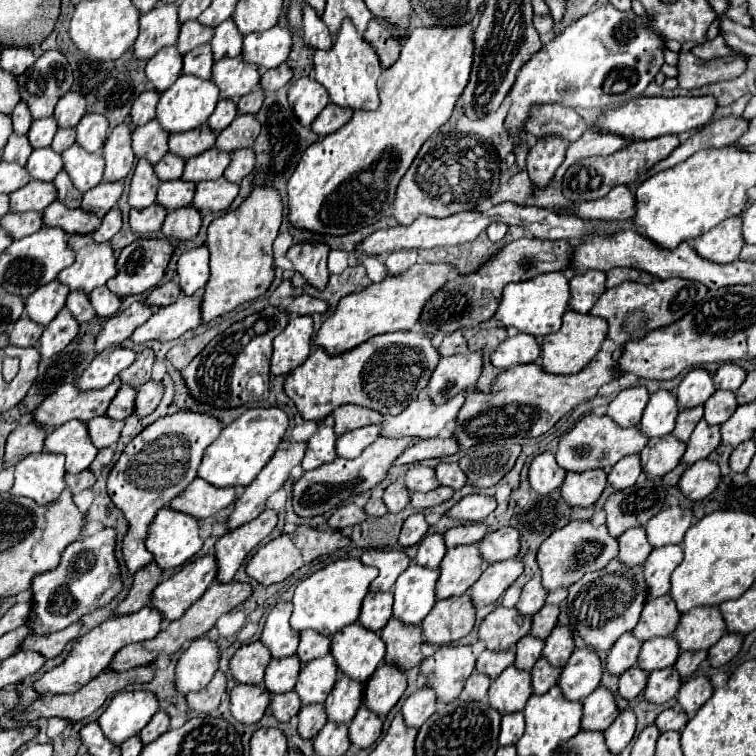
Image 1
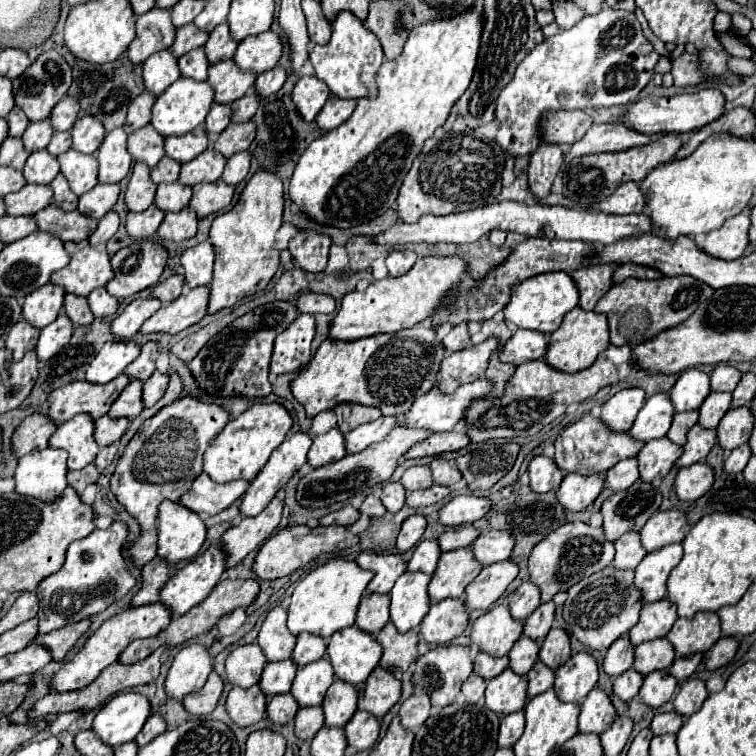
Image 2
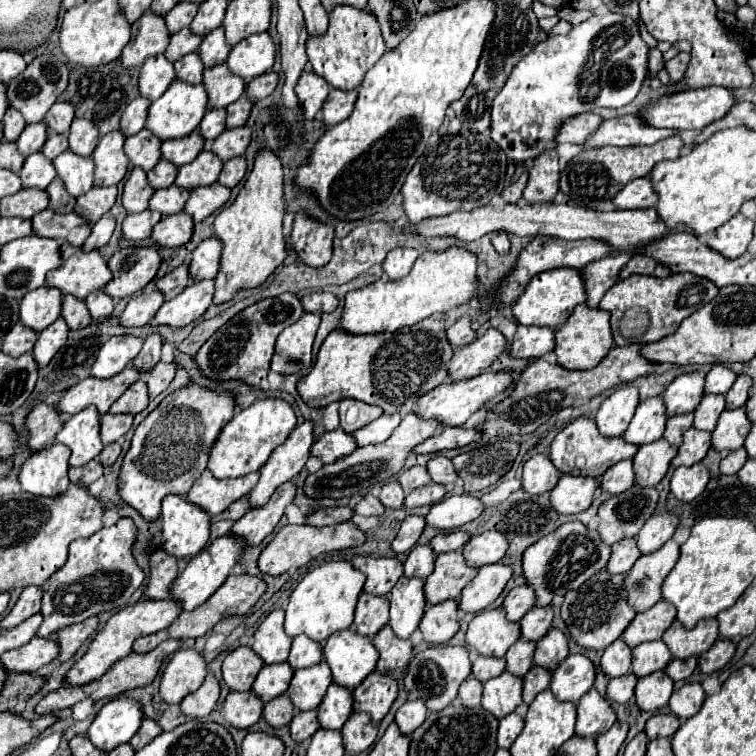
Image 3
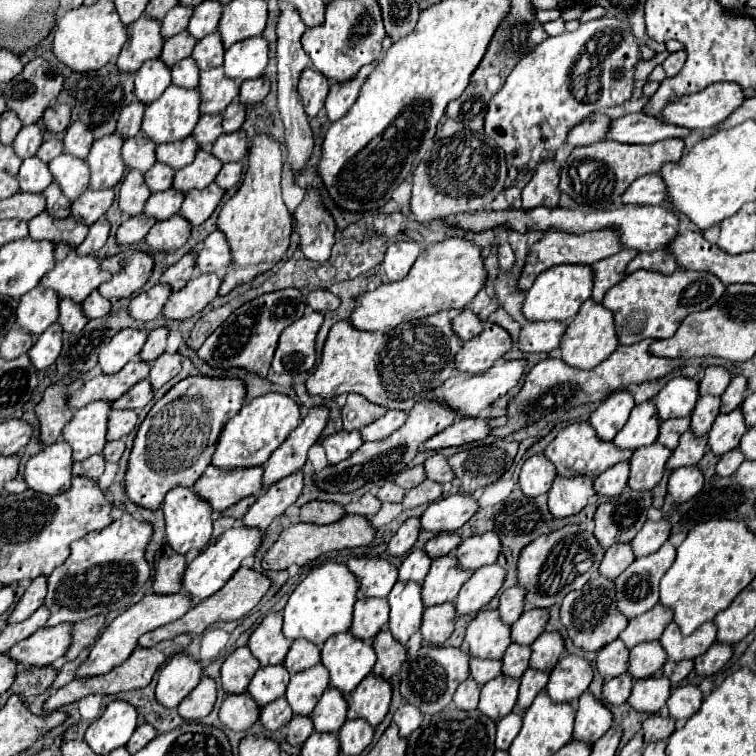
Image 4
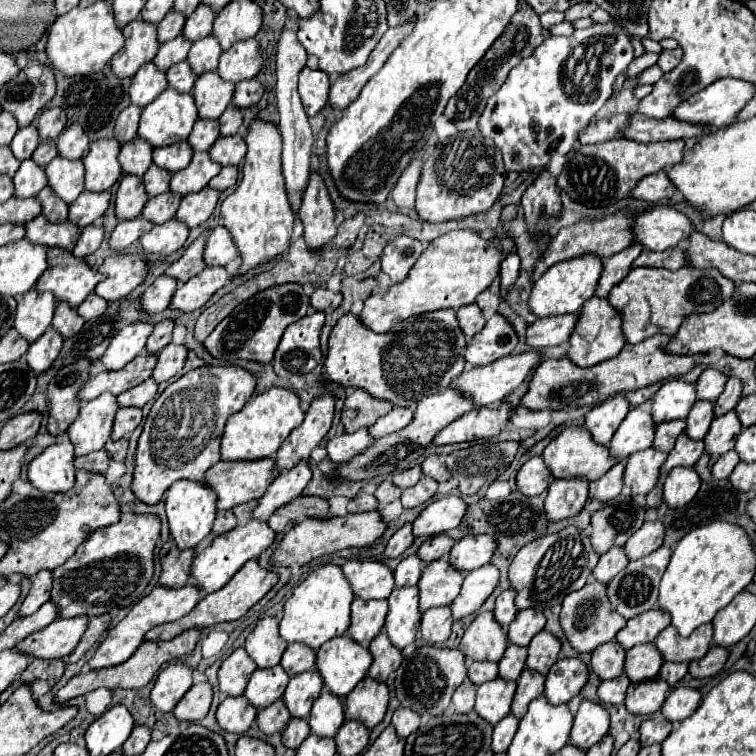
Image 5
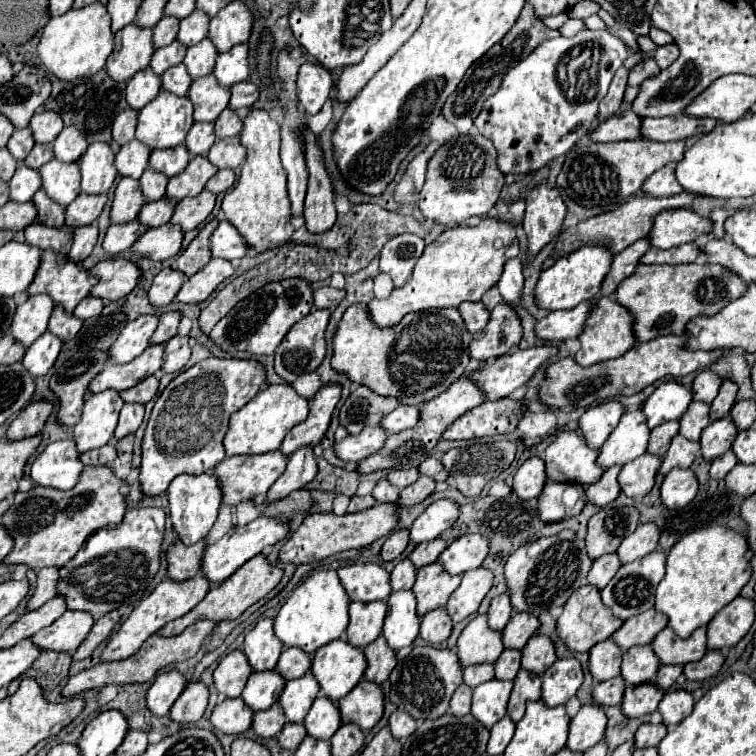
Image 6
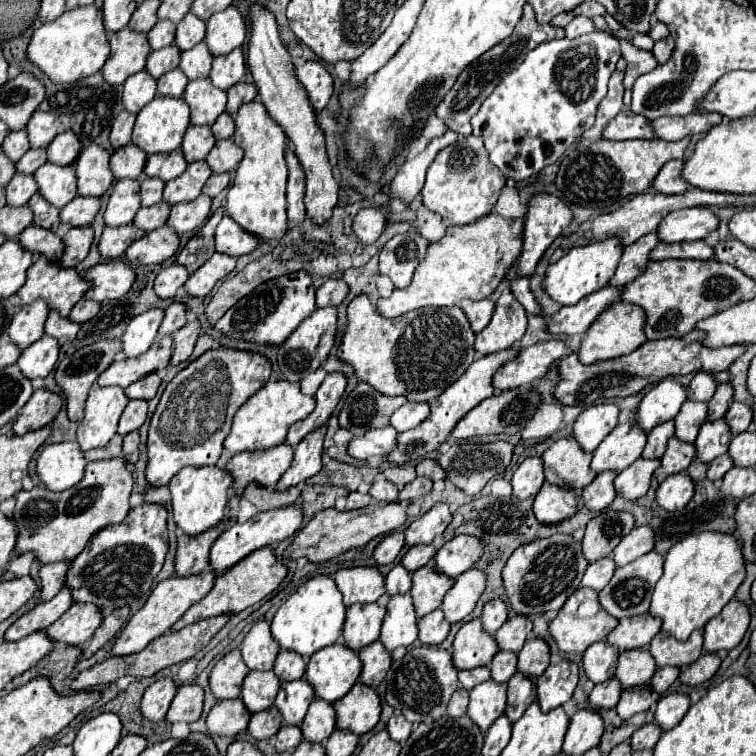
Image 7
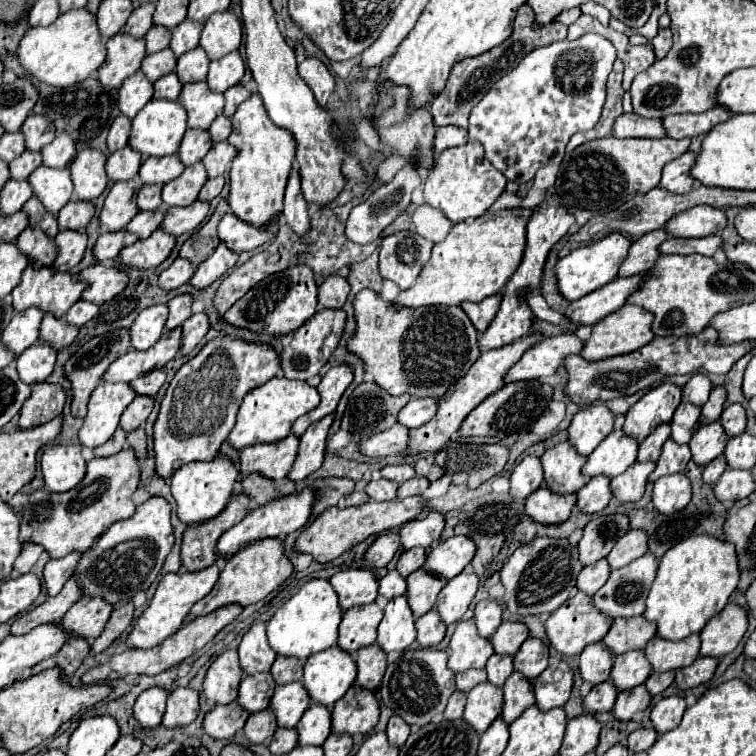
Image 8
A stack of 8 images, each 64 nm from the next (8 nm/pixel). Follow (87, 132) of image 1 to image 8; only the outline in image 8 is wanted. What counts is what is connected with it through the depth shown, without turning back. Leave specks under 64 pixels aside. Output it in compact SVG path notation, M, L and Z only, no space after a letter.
M58 134L48 146L44 146L42 164L48 168L66 168L74 156L76 146L72 144L72 138Z

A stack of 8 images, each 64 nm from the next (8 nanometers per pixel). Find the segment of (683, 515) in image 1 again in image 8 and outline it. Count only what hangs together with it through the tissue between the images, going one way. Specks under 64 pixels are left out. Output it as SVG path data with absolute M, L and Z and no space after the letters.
M630 530L614 544L606 560L608 560L610 570L618 570L620 566L626 566L632 560L644 556L646 550L648 550L648 544L646 544L644 530Z

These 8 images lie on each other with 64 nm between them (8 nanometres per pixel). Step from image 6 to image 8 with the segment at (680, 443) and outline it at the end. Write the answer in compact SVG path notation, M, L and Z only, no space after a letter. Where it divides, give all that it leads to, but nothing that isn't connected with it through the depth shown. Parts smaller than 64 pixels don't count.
M668 440L664 444L660 460L656 462L656 472L650 474L648 482L656 482L660 476L684 472L684 464L688 464L688 460L690 460L690 448L686 444L680 446L680 444L674 444Z

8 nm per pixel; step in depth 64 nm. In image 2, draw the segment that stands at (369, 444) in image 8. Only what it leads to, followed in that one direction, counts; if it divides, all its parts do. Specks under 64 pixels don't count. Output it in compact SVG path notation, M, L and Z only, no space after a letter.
M332 428L330 432L322 434L322 436L314 436L312 446L308 450L308 462L316 468L316 466L324 466L328 462L336 462L340 458L344 458L346 452L346 442L344 442L344 434L338 428Z

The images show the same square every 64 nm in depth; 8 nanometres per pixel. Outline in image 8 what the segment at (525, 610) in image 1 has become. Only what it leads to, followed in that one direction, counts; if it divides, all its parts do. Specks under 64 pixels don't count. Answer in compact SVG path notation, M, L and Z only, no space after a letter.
M480 600L474 608L474 622L478 628L478 634L484 638L490 638L492 632L500 626L502 622L502 608L500 604L492 600Z

